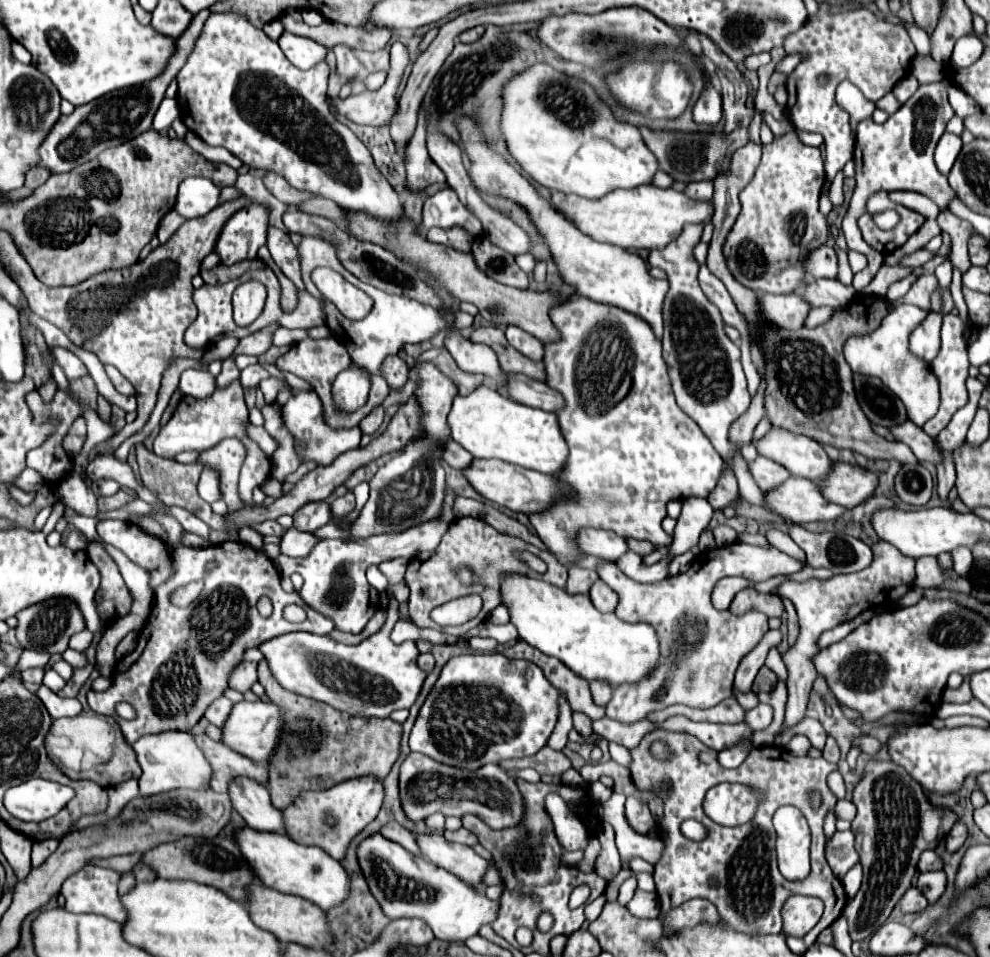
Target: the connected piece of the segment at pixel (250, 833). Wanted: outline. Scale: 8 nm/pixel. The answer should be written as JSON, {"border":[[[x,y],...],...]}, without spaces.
{"border":[[[251,827],[239,829],[235,833],[235,841],[239,849],[245,853],[245,859],[253,865],[253,871],[257,877],[261,877],[261,883],[267,887],[303,897],[315,905],[319,905],[323,911],[329,911],[333,907],[339,907],[351,897],[351,879],[343,865],[329,857],[323,849],[307,847],[297,841],[293,841],[289,835],[277,835],[277,833],[261,833]]]}

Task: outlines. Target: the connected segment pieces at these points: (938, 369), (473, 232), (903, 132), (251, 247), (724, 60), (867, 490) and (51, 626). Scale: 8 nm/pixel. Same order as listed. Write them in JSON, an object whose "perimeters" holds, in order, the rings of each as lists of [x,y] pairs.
{"perimeters":[[[[949,313],[943,317],[941,326],[941,351],[935,357],[931,369],[939,379],[939,393],[941,393],[941,405],[937,415],[923,425],[923,431],[931,437],[935,437],[941,429],[945,429],[945,425],[951,421],[953,413],[957,409],[961,409],[967,403],[967,389],[965,389],[965,381],[969,377],[969,357],[967,357],[967,341],[965,341],[965,331],[967,325],[971,325],[971,321],[963,321],[958,316]]],[[[449,187],[427,197],[423,205],[423,217],[421,223],[417,223],[417,231],[421,234],[433,227],[463,227],[471,237],[483,235],[483,225],[477,215],[473,215]]],[[[945,79],[929,85],[919,85],[919,89],[913,93],[913,97],[901,105],[897,113],[893,113],[883,125],[877,125],[873,117],[863,119],[857,125],[857,141],[855,141],[855,193],[849,203],[849,211],[843,219],[843,233],[847,239],[847,247],[853,251],[859,251],[867,257],[869,265],[855,275],[853,289],[859,293],[863,287],[871,283],[877,269],[883,265],[883,253],[875,251],[871,245],[867,245],[861,237],[861,231],[857,227],[857,217],[865,213],[865,201],[875,191],[915,191],[927,195],[931,201],[935,201],[939,207],[947,207],[947,203],[955,197],[953,189],[947,183],[947,177],[941,175],[933,161],[933,151],[939,141],[939,137],[945,133],[947,121],[953,117],[953,109],[947,99],[947,87]]],[[[253,203],[237,211],[217,241],[217,253],[223,265],[233,265],[243,259],[255,259],[259,247],[267,243],[269,231],[269,209]]],[[[707,37],[701,39],[701,49],[707,59],[717,67],[717,77],[721,83],[723,115],[725,115],[725,135],[733,133],[739,125],[749,125],[753,121],[753,111],[747,109],[749,85],[745,83],[741,71],[725,53],[721,53]]],[[[835,463],[835,465],[837,469],[833,469],[833,477],[829,477],[829,481],[819,481],[829,501],[853,509],[859,503],[867,501],[877,491],[879,477],[873,471],[847,463]]],[[[47,601],[43,605],[31,605],[29,609],[17,613],[17,621],[17,641],[21,643],[21,647],[45,651],[51,655],[63,653],[67,649],[69,637],[85,629],[85,621],[81,621],[81,613],[77,613],[77,607],[73,607],[71,601]]]]}

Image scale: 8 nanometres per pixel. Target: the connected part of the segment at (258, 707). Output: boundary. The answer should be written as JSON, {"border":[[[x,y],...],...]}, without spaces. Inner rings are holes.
{"border":[[[241,701],[235,703],[229,721],[223,729],[223,743],[233,747],[233,751],[257,761],[257,763],[269,763],[269,759],[277,753],[281,745],[281,735],[285,729],[283,709],[277,707],[271,701]]]}

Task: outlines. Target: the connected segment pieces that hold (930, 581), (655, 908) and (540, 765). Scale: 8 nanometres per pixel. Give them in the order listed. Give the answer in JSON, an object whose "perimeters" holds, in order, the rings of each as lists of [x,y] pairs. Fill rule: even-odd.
{"perimeters":[[[[919,557],[915,573],[917,573],[915,577],[917,587],[939,587],[945,581],[959,577],[953,569],[943,569],[937,557]]],[[[635,891],[633,899],[627,903],[627,909],[639,918],[654,919],[659,915],[659,901],[657,893],[645,893],[645,891]]],[[[545,745],[545,749],[541,749],[541,753],[537,753],[535,757],[513,759],[513,761],[505,761],[501,765],[509,771],[517,771],[517,769],[523,769],[523,767],[533,767],[541,775],[557,775],[559,777],[569,769],[569,759],[563,755],[563,751],[555,751],[549,745]]]]}

